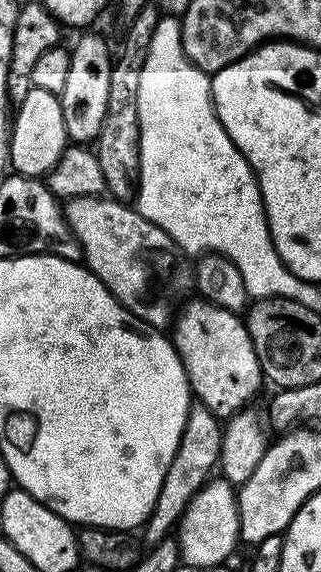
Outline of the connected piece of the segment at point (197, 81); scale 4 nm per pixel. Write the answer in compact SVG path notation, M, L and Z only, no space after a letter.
M163 18L159 21L159 29L153 34L153 42L149 46L149 54L145 58L145 66L141 68L141 90L137 94L137 106L139 107L139 191L133 201L134 207L153 226L161 226L169 238L188 257L198 258L204 254L214 254L229 258L237 270L241 270L241 278L245 278L248 297L268 300L270 296L290 293L293 283L296 283L297 277L290 272L281 262L277 250L273 246L271 231L267 225L267 215L263 209L263 199L259 183L255 181L255 171L249 166L249 162L237 150L237 146L229 138L225 126L221 126L219 115L215 112L215 103L211 100L211 76L198 68L189 57L183 52L183 43L181 42L180 21L175 18Z

